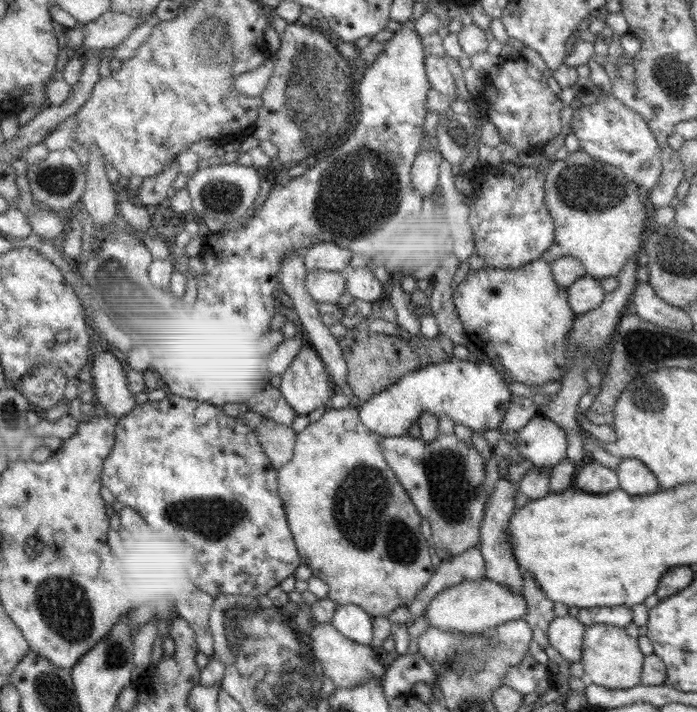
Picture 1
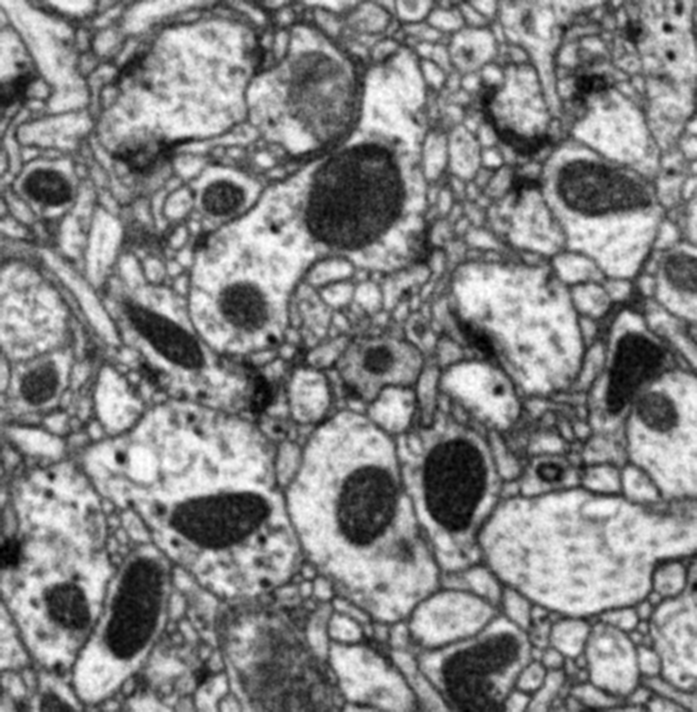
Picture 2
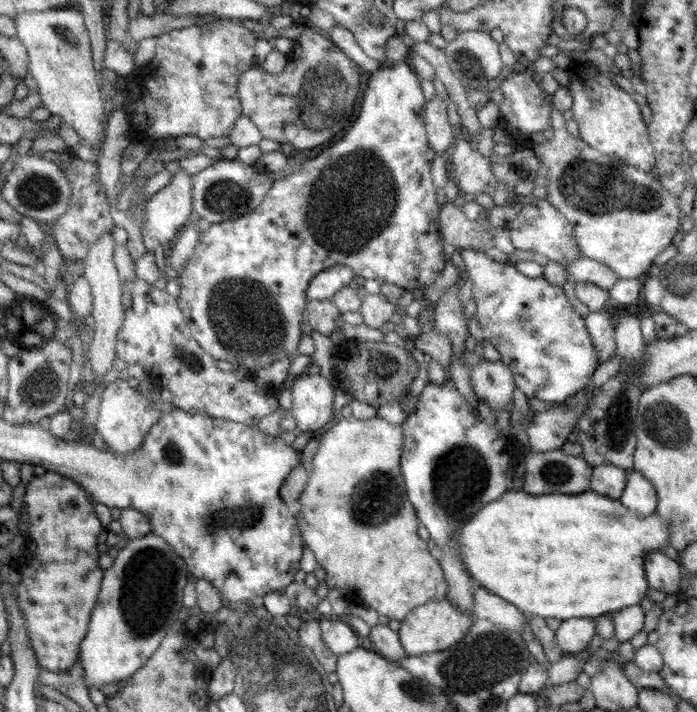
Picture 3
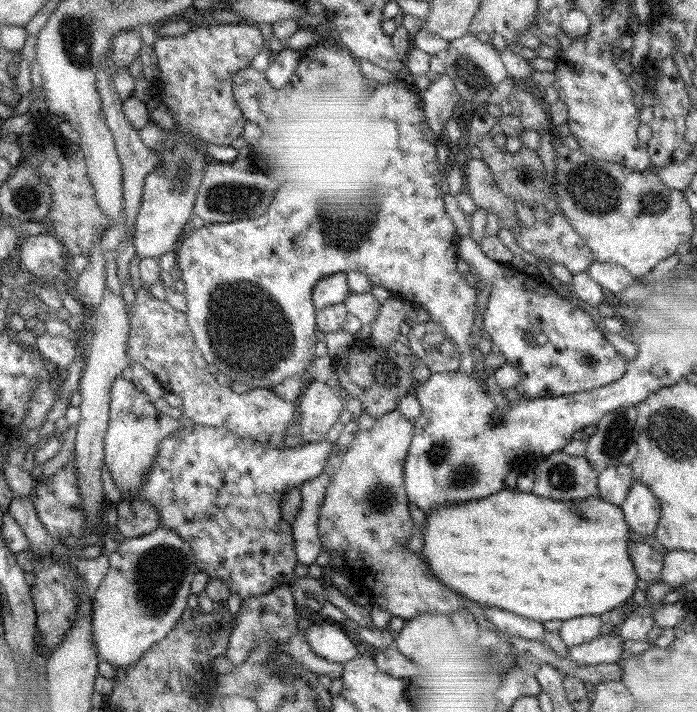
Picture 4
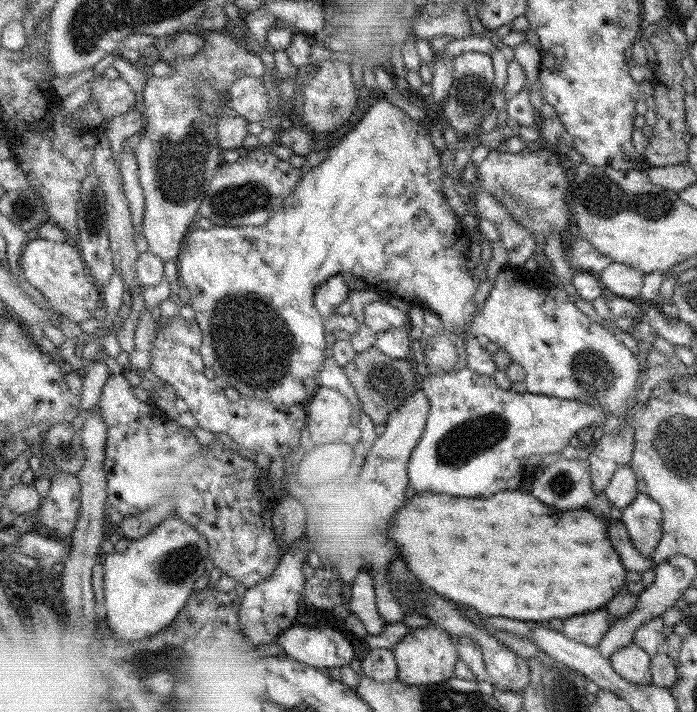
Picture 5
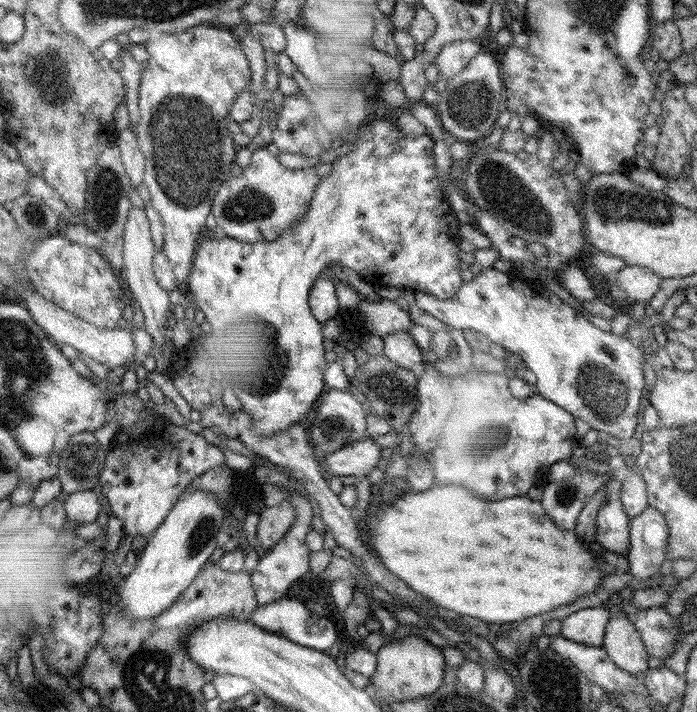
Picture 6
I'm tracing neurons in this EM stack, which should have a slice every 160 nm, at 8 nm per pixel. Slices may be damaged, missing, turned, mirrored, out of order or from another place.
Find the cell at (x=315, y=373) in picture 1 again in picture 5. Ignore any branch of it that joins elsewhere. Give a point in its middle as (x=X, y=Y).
(x=327, y=413)

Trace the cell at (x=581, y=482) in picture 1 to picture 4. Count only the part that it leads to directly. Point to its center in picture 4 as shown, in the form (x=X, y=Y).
(x=614, y=483)

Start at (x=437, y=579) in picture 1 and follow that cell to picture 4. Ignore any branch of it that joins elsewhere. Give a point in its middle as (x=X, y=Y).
(x=508, y=622)

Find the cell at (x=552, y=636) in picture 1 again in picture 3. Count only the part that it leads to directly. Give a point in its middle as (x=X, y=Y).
(x=573, y=635)

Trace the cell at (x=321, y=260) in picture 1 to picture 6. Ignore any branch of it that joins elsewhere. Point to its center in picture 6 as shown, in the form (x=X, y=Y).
(x=322, y=302)

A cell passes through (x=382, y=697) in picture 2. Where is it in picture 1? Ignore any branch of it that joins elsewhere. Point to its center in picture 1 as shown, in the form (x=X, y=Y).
(x=348, y=664)

